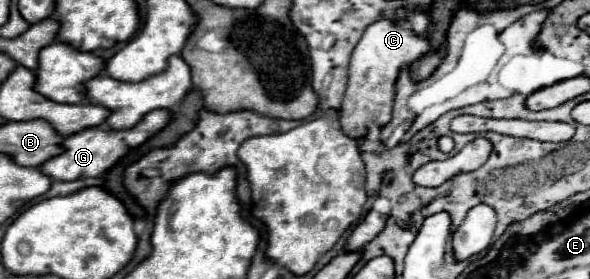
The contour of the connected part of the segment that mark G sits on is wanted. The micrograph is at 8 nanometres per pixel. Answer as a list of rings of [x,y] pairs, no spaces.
[[[153,110],[149,114],[145,114],[131,130],[109,130],[109,128],[89,128],[89,130],[81,130],[77,134],[71,134],[67,138],[63,138],[61,148],[63,152],[49,158],[47,162],[43,162],[39,166],[39,170],[49,176],[55,178],[59,182],[71,182],[71,180],[79,180],[79,178],[95,178],[101,176],[103,172],[107,172],[119,158],[123,158],[125,154],[129,154],[129,150],[141,146],[149,136],[153,136],[155,132],[159,132],[167,122],[171,120],[171,112],[169,110]]]

